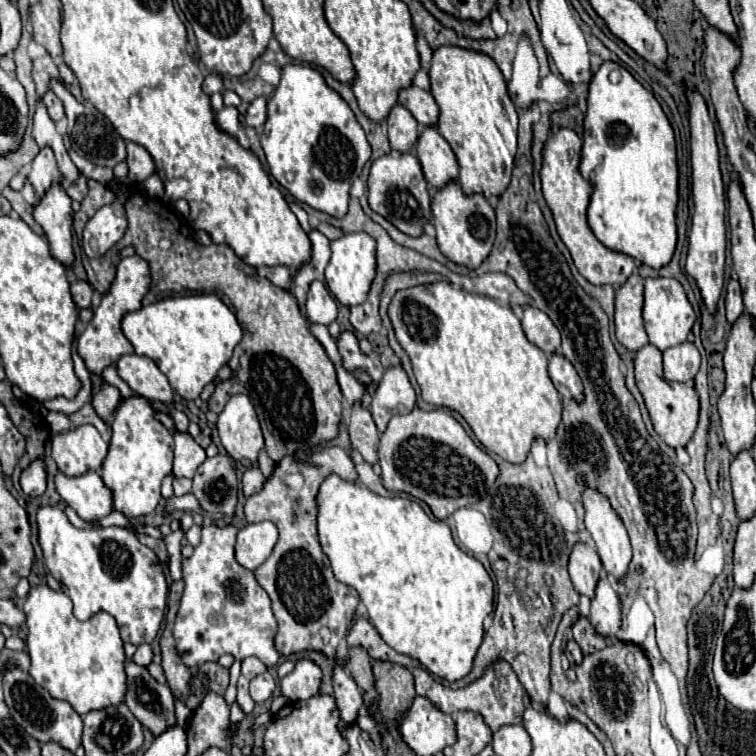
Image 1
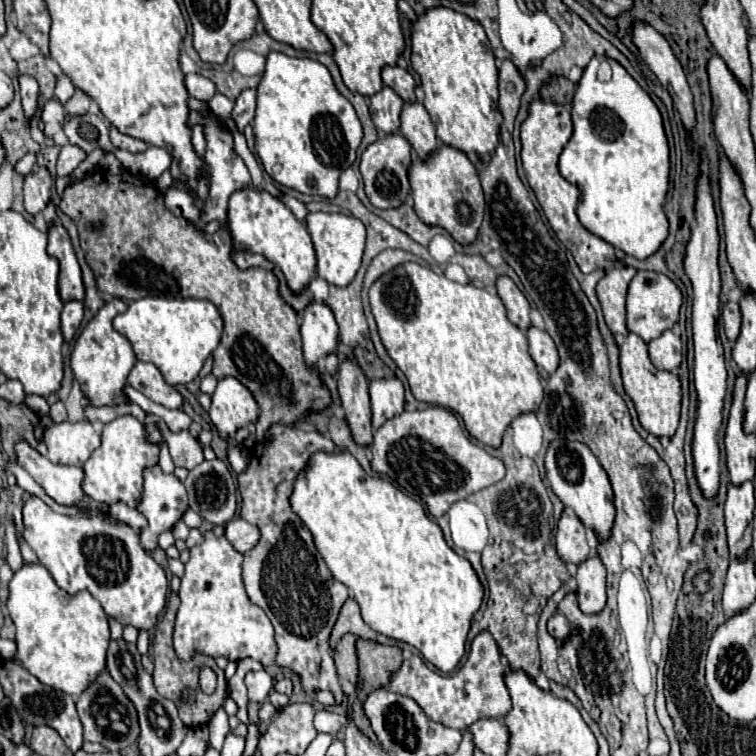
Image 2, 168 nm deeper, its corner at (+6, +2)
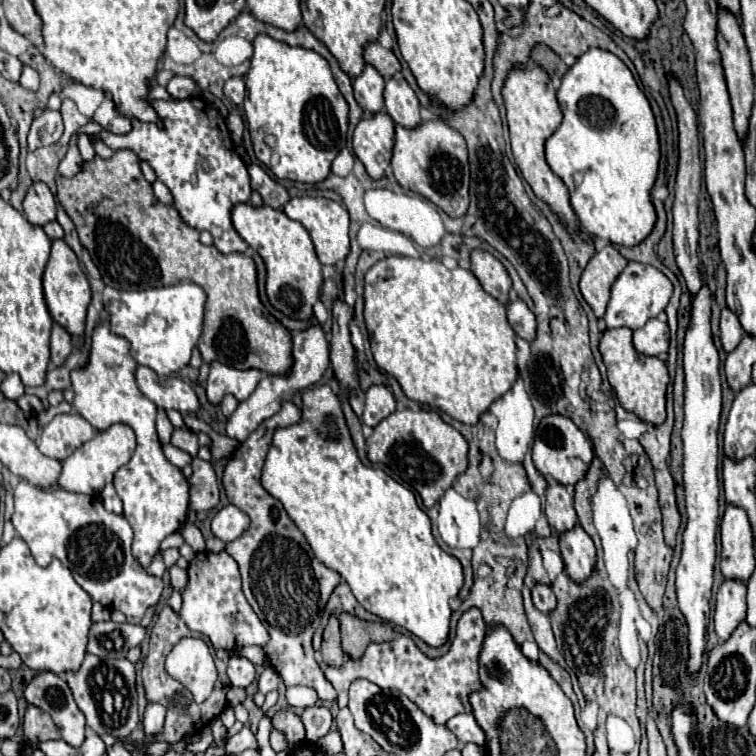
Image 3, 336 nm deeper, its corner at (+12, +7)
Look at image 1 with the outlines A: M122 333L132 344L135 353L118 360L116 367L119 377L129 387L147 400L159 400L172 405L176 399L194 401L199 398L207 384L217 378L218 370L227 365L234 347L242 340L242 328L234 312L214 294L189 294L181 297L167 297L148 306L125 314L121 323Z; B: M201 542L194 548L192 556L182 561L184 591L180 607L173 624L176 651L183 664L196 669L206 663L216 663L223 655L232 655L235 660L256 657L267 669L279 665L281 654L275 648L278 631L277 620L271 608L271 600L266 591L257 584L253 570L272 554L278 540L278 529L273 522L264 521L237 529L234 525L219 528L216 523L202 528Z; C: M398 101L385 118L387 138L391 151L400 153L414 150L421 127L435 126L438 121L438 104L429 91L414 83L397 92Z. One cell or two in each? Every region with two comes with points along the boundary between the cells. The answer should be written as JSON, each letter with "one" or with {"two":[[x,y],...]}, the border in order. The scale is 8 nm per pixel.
{"A":{"two":[[134,353],[146,355],[153,361],[167,379],[176,396]]},"B":{"two":[[238,529],[235,536],[234,557],[241,565],[252,571]]},"C":{"two":[[397,103],[401,103],[407,109],[420,127]]}}

